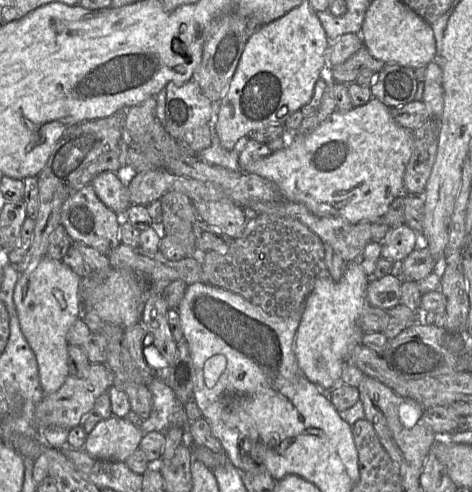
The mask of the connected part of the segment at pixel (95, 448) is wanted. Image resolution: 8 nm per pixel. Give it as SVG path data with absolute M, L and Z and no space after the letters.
M112 416L87 435L84 450L93 458L125 462L139 448L142 430L124 418Z

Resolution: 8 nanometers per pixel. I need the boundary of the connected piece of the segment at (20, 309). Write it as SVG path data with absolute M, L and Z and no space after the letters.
M44 256L32 268L20 273L14 289L13 300L20 328L36 356L43 396L56 392L69 376L67 365L69 344L66 335L74 322L81 318L80 280L81 277L64 264L62 260Z

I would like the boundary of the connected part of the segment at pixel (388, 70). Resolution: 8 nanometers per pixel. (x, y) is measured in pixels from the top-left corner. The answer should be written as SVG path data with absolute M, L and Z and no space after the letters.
M388 63L378 72L371 91L387 107L398 108L415 100L417 86L415 69Z

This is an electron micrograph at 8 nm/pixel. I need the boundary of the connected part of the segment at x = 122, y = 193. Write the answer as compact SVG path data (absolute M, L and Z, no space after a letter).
M102 172L90 182L97 197L112 211L122 216L132 205L127 183L115 172Z

